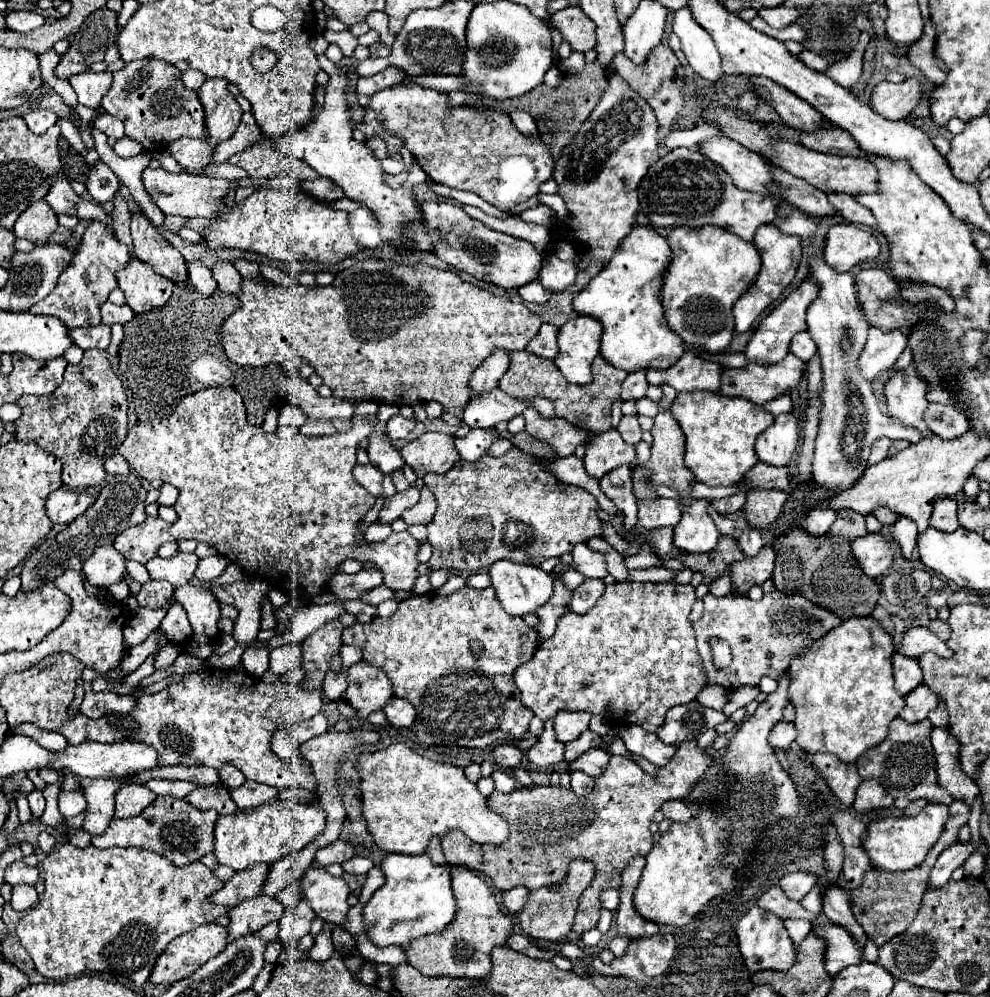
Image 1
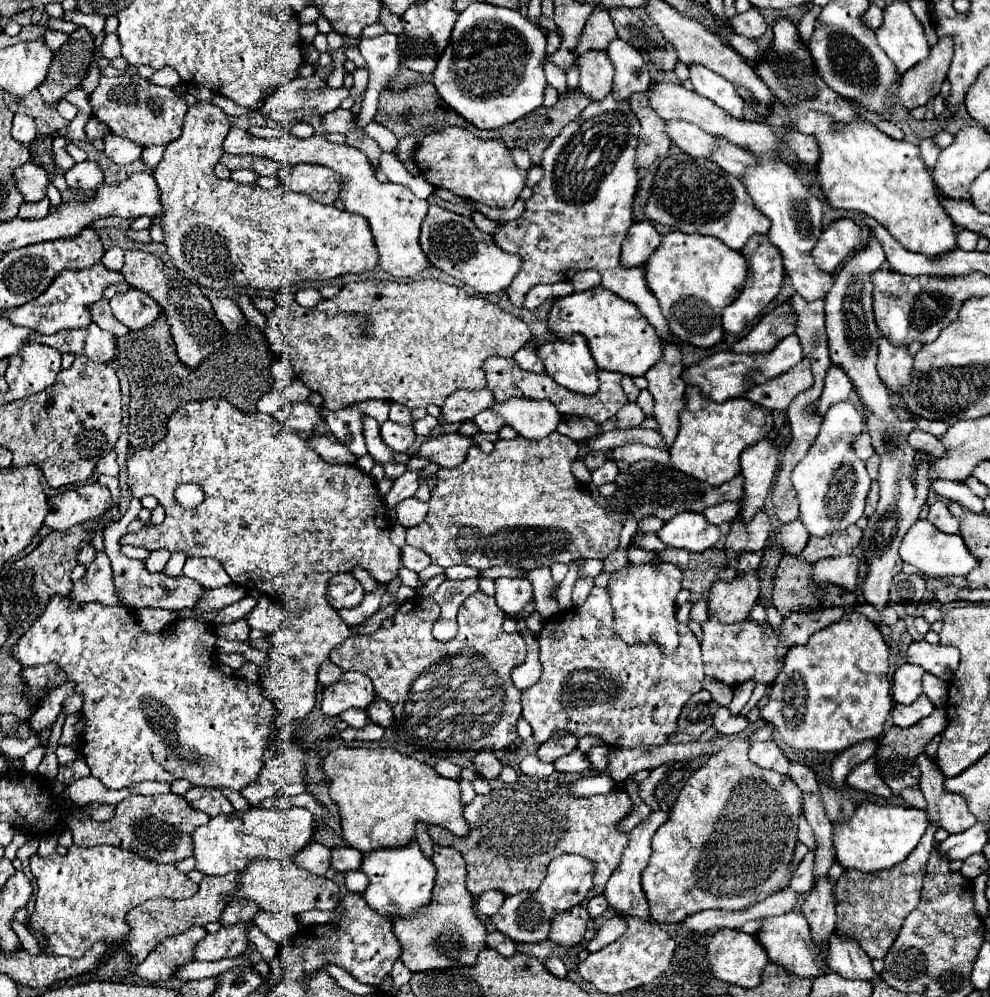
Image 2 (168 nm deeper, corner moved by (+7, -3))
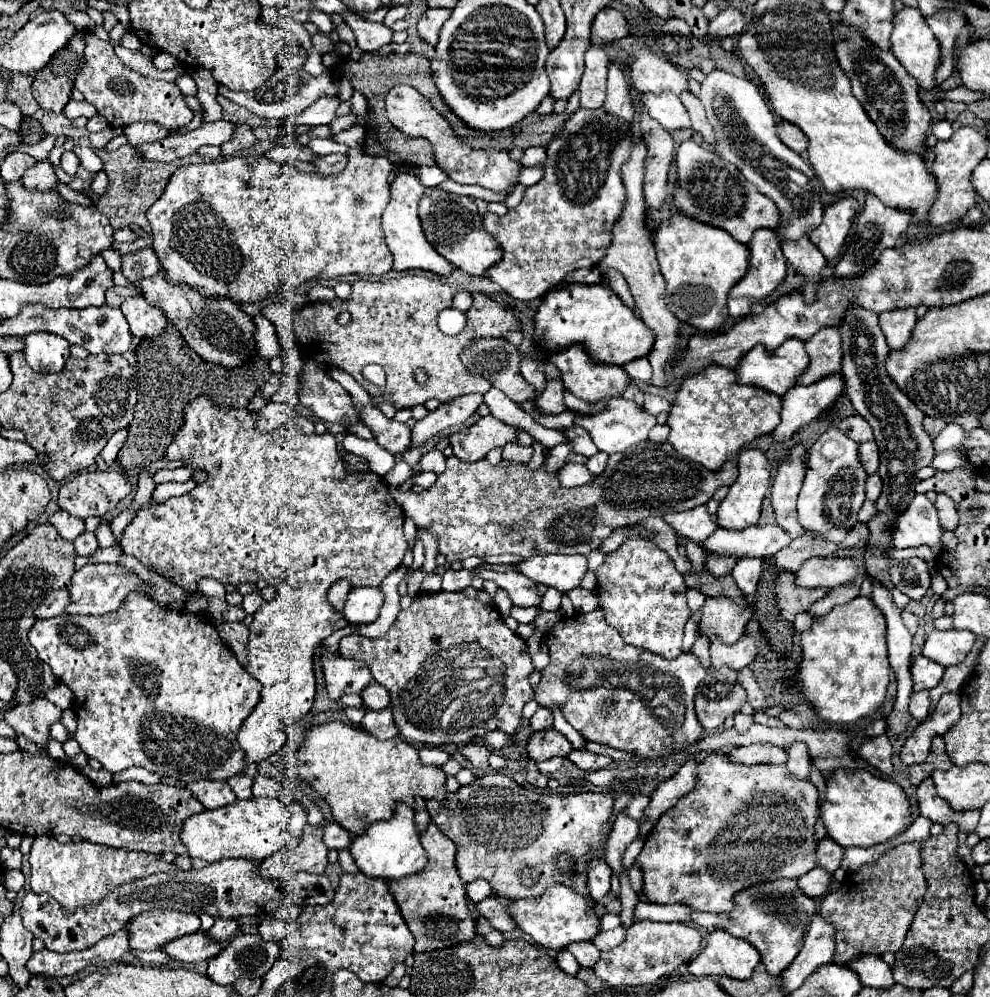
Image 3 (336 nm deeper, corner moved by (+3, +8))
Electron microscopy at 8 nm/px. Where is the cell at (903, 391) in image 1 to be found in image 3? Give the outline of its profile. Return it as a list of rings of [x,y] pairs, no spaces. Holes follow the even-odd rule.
[[[891,310],[891,312],[881,312],[879,314],[879,326],[887,338],[889,348],[899,350],[907,344],[907,340],[911,338],[911,330],[917,322],[915,310]]]

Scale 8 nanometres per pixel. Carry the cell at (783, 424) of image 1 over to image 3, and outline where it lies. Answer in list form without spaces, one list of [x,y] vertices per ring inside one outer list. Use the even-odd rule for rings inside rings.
[[[741,450],[737,456],[737,468],[739,468],[739,476],[735,480],[735,484],[729,488],[729,494],[725,496],[725,500],[721,502],[719,510],[717,510],[717,524],[721,528],[731,528],[731,530],[745,530],[749,526],[755,526],[761,514],[761,502],[767,494],[769,488],[769,478],[771,478],[771,464],[767,460],[767,456],[761,450]]]

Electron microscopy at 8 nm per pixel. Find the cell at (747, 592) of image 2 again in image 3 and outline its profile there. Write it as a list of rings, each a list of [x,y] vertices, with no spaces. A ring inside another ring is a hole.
[[[707,598],[701,610],[699,634],[707,636],[709,640],[719,638],[725,644],[733,644],[745,634],[751,614],[751,608],[741,608],[729,598]]]

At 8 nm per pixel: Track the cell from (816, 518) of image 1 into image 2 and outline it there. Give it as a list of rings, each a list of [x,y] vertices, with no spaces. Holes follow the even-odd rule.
[[[793,521],[793,523],[787,523],[787,525],[781,525],[777,527],[773,533],[771,533],[771,539],[781,543],[781,547],[785,549],[785,553],[791,553],[791,555],[799,555],[801,549],[805,549],[807,541],[809,541],[809,531],[805,529],[805,525],[801,525],[801,521]]]

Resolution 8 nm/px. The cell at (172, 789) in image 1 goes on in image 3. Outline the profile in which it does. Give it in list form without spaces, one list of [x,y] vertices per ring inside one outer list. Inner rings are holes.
[[[129,768],[129,770],[123,770],[121,774],[113,774],[113,780],[117,780],[117,782],[135,780],[135,782],[145,782],[145,784],[157,784],[157,782],[161,782],[161,776],[155,776],[143,768]]]

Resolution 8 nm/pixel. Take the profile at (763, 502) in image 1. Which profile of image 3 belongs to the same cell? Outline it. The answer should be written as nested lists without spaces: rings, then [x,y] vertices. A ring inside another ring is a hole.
[[[709,554],[707,556],[707,562],[705,562],[705,568],[711,576],[715,578],[721,578],[721,576],[727,576],[731,574],[733,566],[737,564],[737,560],[729,558],[729,556],[717,556],[717,554]]]

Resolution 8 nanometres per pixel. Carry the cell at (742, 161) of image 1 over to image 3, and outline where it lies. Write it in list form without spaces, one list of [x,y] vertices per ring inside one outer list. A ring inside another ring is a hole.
[[[669,92],[641,94],[641,100],[649,116],[655,118],[665,130],[671,132],[677,128],[691,128],[689,114],[675,94],[669,94]]]

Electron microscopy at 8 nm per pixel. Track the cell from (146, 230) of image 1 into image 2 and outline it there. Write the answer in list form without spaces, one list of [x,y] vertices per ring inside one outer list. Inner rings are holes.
[[[129,249],[125,251],[125,265],[123,275],[129,285],[149,293],[165,311],[167,323],[171,327],[171,335],[177,347],[177,355],[181,361],[189,367],[197,367],[207,355],[211,355],[217,347],[221,347],[221,333],[223,327],[215,319],[215,313],[211,309],[211,303],[207,297],[199,291],[195,283],[185,279],[181,271],[177,271],[173,265],[161,261],[161,257],[141,251],[141,249]]]

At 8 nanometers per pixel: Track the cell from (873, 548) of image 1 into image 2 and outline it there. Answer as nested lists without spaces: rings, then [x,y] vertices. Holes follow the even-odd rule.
[[[855,555],[821,559],[813,565],[813,581],[835,583],[843,589],[855,591],[855,585],[859,583],[859,565],[861,561]]]

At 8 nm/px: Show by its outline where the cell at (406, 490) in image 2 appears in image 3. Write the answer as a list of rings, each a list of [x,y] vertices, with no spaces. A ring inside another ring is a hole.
[[[431,450],[431,452],[427,452],[427,454],[423,454],[423,458],[421,458],[421,468],[423,470],[431,470],[431,472],[435,472],[435,474],[441,474],[443,470],[445,470],[445,456],[443,456],[443,452],[441,450]]]

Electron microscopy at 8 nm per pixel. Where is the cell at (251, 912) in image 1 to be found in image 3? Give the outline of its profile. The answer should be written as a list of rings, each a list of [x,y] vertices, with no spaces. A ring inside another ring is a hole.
[[[197,932],[197,934],[189,934],[189,936],[181,936],[165,946],[161,946],[161,952],[165,952],[169,958],[179,960],[179,962],[207,962],[211,958],[215,958],[219,954],[221,946],[219,942],[213,942],[205,936],[205,932]]]

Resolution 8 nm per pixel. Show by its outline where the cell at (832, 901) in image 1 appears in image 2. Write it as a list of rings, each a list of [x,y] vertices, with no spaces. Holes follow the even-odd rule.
[[[837,931],[829,937],[829,969],[847,979],[873,981],[877,973],[871,967],[867,953],[851,937],[839,935]]]

